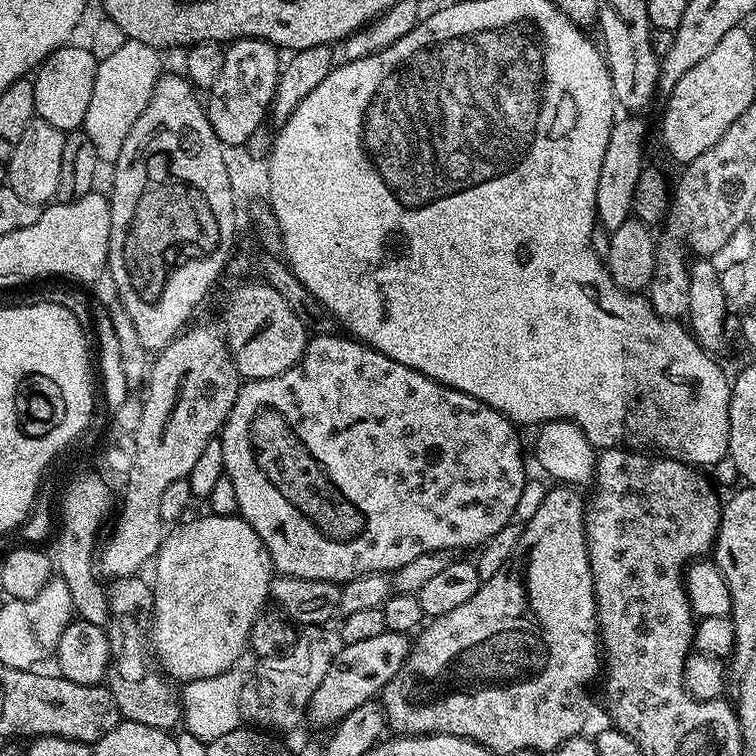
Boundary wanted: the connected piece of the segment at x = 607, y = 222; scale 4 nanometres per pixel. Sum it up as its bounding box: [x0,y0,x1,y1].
[596,114,648,234]

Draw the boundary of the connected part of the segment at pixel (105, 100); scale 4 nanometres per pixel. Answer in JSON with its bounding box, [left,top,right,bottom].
[82,39,162,162]

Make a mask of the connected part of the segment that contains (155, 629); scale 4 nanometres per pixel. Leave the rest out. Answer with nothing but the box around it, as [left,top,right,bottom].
[150,514,274,682]

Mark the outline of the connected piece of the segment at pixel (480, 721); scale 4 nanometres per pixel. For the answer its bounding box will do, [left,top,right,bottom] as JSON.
[378,487,602,754]

